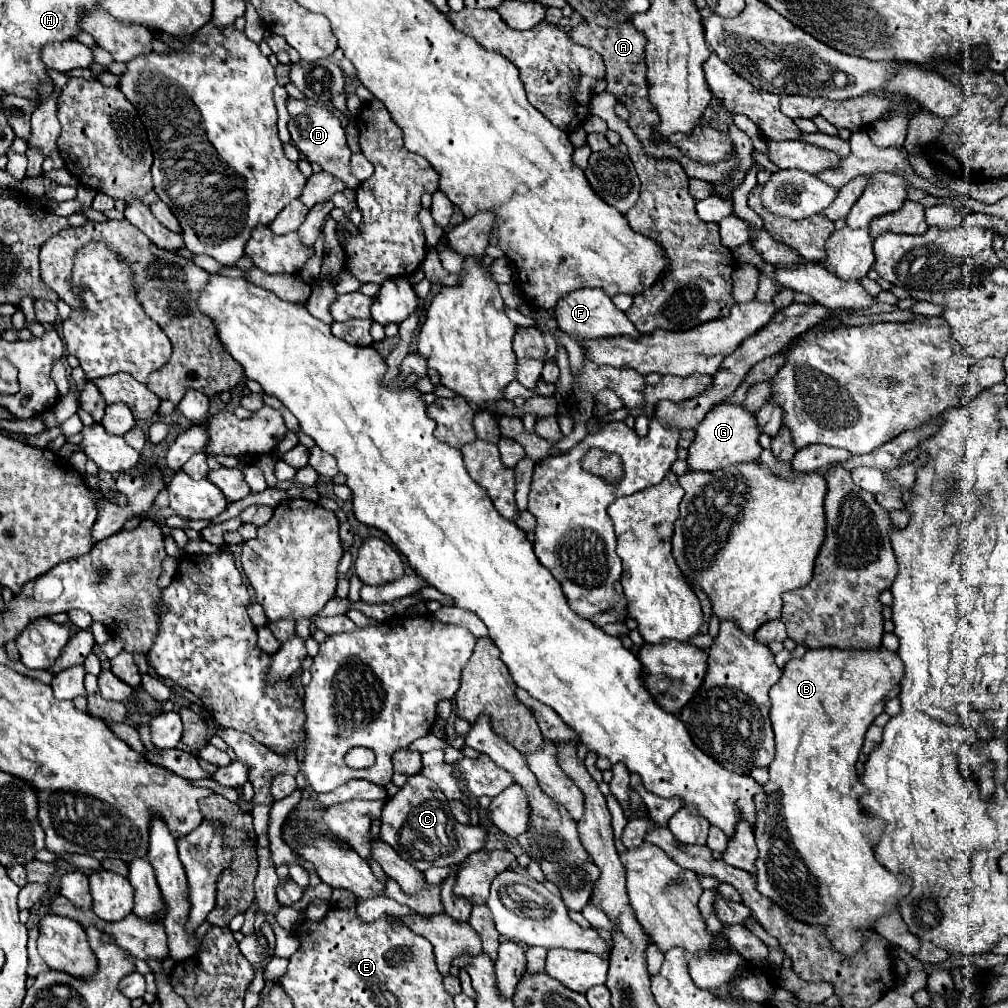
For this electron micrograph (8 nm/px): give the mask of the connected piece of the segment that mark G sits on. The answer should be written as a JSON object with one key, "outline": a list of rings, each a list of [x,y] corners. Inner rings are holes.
{"outline":[[[726,402],[718,404],[706,414],[706,420],[702,420],[702,424],[698,424],[696,428],[696,438],[688,448],[690,470],[714,472],[736,462],[758,460],[762,452],[758,438],[760,438],[760,426],[756,414],[744,412],[744,404],[726,404]]]}

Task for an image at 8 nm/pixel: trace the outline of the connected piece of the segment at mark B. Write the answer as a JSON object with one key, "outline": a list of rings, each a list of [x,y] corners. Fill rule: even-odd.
{"outline":[[[820,648],[820,650],[808,650],[802,658],[792,658],[788,662],[788,670],[782,670],[782,678],[770,688],[770,720],[772,720],[772,728],[774,728],[774,736],[776,736],[776,758],[770,764],[770,780],[764,786],[764,798],[754,798],[756,802],[756,846],[760,850],[758,860],[754,862],[754,878],[756,878],[756,890],[760,894],[764,894],[766,898],[770,898],[772,902],[776,902],[782,910],[786,910],[794,920],[800,920],[804,924],[812,924],[818,926],[826,932],[828,940],[832,942],[832,948],[836,948],[840,954],[852,958],[858,954],[858,950],[864,946],[866,934],[874,932],[874,924],[892,912],[898,912],[898,902],[908,894],[910,890],[910,878],[906,874],[894,874],[888,872],[888,868],[884,868],[876,858],[874,858],[874,850],[872,844],[874,840],[880,836],[880,824],[868,816],[862,814],[862,806],[858,802],[860,796],[864,796],[868,792],[868,788],[860,782],[860,776],[856,772],[856,762],[858,756],[862,752],[864,746],[864,736],[866,730],[870,728],[870,724],[876,720],[878,714],[884,712],[884,706],[890,698],[900,694],[900,680],[904,676],[904,666],[902,660],[898,658],[898,654],[888,652],[886,648],[880,650],[854,650],[854,652],[846,652],[846,650],[838,650],[838,648]]]}

